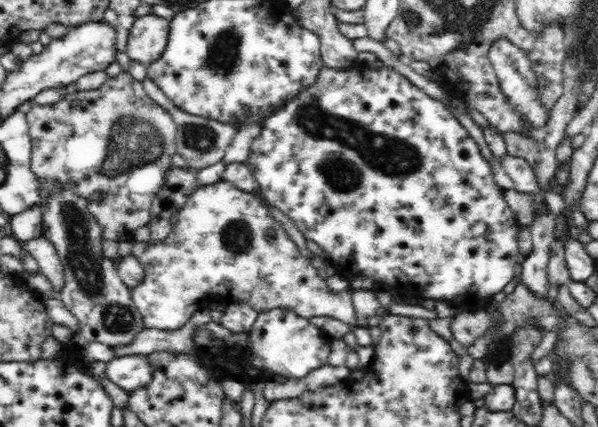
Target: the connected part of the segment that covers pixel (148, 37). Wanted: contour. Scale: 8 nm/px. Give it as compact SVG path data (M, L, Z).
M160 16L136 17L128 35L128 56L145 66L157 62L167 46L169 28L170 21Z

